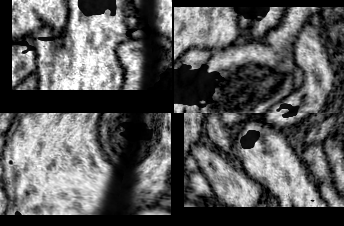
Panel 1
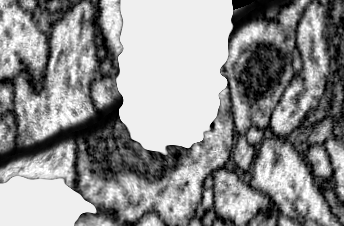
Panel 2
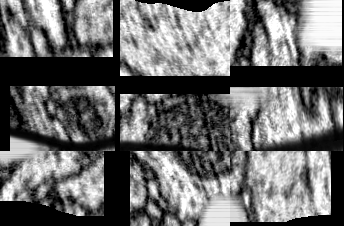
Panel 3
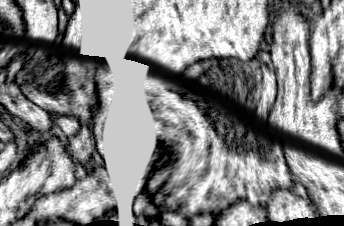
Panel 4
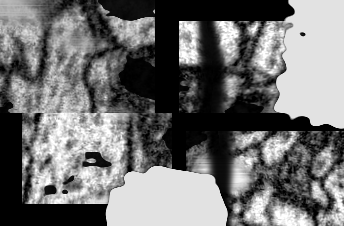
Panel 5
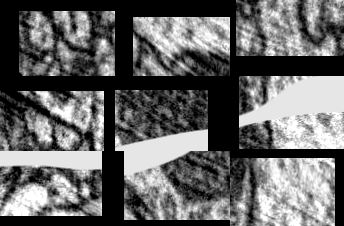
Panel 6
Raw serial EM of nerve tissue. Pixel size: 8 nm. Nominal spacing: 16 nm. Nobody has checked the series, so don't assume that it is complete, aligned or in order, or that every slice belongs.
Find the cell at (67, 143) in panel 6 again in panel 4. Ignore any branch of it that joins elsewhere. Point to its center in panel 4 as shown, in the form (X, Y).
(69, 126)

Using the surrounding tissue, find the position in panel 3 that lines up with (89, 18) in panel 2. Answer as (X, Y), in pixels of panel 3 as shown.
(256, 16)

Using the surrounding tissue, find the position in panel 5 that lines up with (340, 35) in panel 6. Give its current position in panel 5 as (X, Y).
(5, 77)

